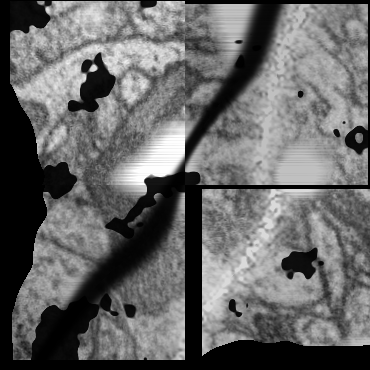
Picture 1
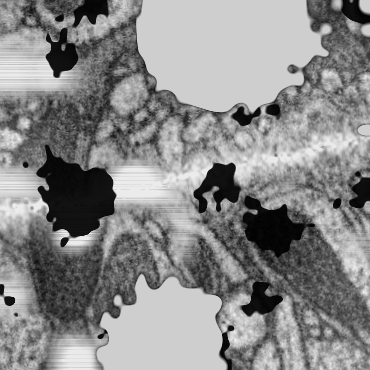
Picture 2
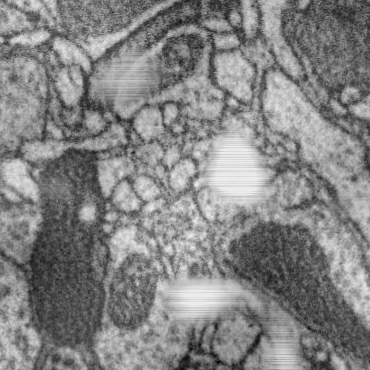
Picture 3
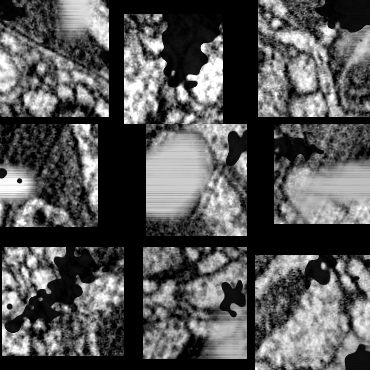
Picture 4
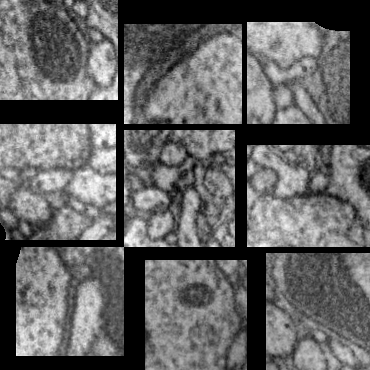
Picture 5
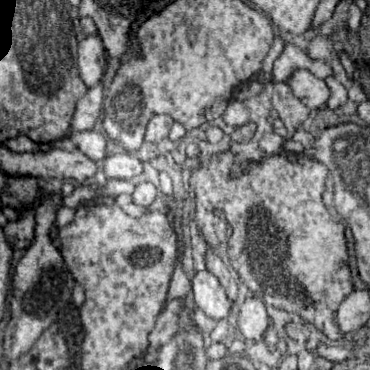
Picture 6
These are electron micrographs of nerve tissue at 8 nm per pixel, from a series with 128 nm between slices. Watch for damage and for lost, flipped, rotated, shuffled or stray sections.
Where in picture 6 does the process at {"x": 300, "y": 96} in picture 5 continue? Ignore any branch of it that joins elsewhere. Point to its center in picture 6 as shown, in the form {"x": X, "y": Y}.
{"x": 339, "y": 96}

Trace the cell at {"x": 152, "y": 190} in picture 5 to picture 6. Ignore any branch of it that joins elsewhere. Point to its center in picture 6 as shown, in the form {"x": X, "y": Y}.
{"x": 123, "y": 166}

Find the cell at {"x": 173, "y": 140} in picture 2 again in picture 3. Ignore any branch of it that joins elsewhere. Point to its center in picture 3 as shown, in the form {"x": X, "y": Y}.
{"x": 181, "y": 177}

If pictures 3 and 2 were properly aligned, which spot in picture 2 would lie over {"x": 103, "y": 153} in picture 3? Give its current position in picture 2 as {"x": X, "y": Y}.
{"x": 81, "y": 143}

